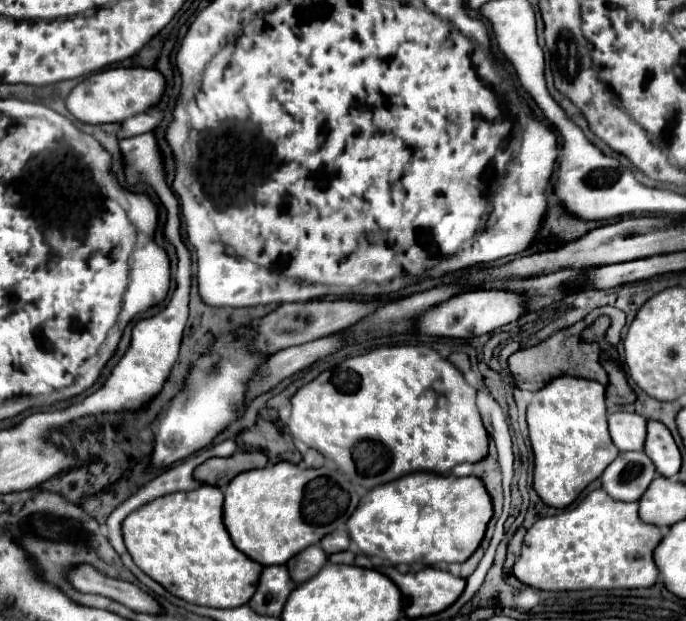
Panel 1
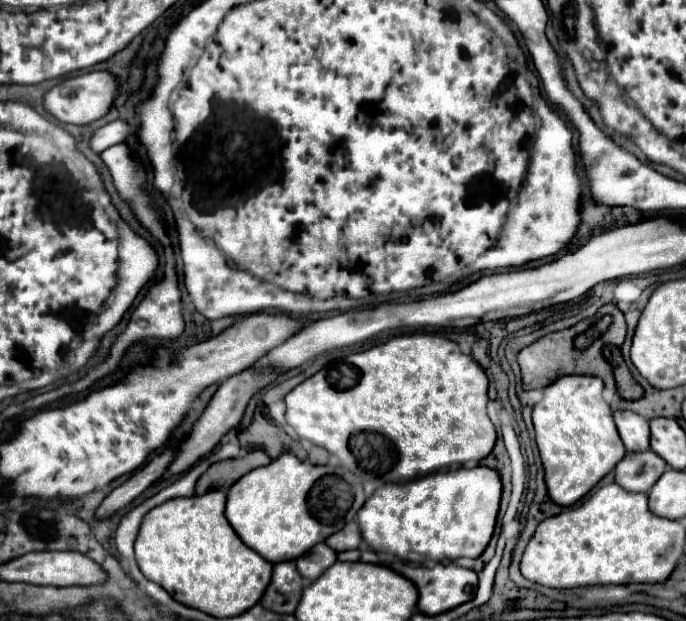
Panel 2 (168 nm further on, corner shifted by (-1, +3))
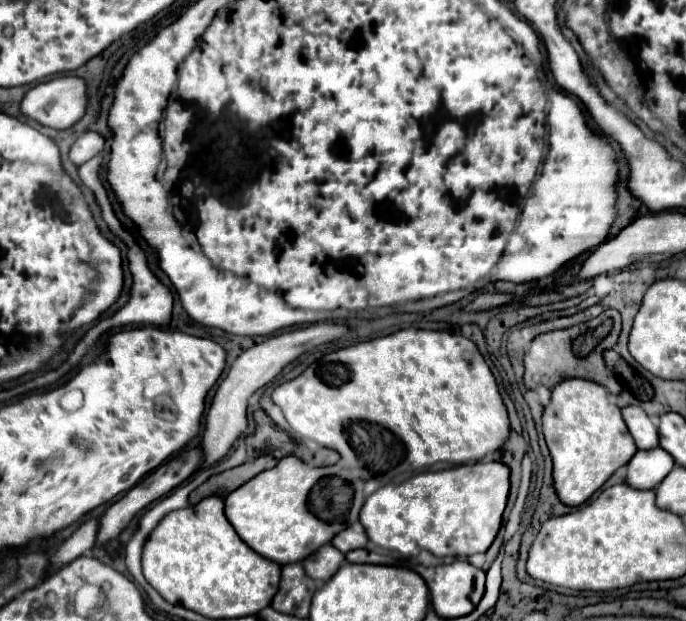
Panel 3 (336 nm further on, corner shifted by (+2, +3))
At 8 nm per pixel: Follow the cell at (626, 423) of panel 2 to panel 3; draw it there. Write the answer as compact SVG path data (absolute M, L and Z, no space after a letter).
M640 406L622 408L622 416L630 434L634 436L638 450L650 450L658 446L658 426Z

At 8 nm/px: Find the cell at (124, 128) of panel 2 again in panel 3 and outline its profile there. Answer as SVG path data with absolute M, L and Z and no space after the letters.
M84 132L70 148L70 162L76 166L82 166L84 162L88 162L92 156L100 154L104 148L104 138L98 132Z

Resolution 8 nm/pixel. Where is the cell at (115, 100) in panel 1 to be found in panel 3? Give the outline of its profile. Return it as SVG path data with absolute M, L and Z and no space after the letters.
M58 76L50 82L42 82L26 92L20 102L20 112L42 126L50 126L56 130L66 130L74 126L86 112L86 84L78 76Z

